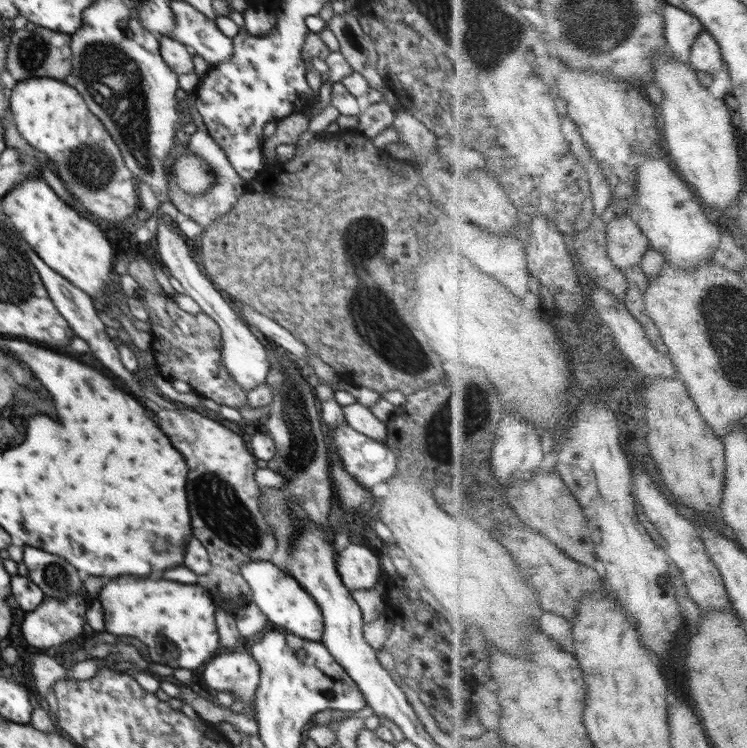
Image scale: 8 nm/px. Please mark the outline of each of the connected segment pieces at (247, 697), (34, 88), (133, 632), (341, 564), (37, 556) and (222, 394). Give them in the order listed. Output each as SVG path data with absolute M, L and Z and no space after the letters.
M242 644L238 651L222 654L206 664L201 676L206 685L220 692L229 692L251 710L260 683L260 668L256 663L247 645Z
M33 77L26 81L20 81L15 88L8 91L10 110L14 116L16 130L25 138L33 148L46 154L50 160L54 172L62 178L64 186L79 204L82 204L87 214L98 216L108 222L129 221L129 216L139 206L138 196L136 196L136 177L132 171L125 165L124 157L116 144L116 141L110 136L108 130L102 126L102 122L88 110L84 98L76 94L72 86L65 82L52 78Z
M120 576L102 588L100 602L106 616L106 630L116 636L138 638L158 664L168 664L170 658L170 668L194 671L192 668L197 670L220 648L214 622L216 606L210 592L202 586Z
M352 542L336 557L340 580L350 591L369 590L379 581L382 563L372 549L358 542Z
M26 545L23 562L28 569L27 578L35 582L46 597L64 600L81 588L76 568L64 558Z
M139 290L139 300L148 312L152 326L151 351L158 372L171 382L187 382L200 396L210 398L219 405L239 408L247 405L247 391L242 390L228 372L221 359L223 347L221 331L213 319L206 314L190 314L180 309L169 295Z

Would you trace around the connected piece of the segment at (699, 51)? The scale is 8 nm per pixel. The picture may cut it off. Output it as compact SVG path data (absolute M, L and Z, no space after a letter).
M707 29L699 36L692 49L692 64L696 71L712 73L714 77L724 70L724 55L719 40Z

